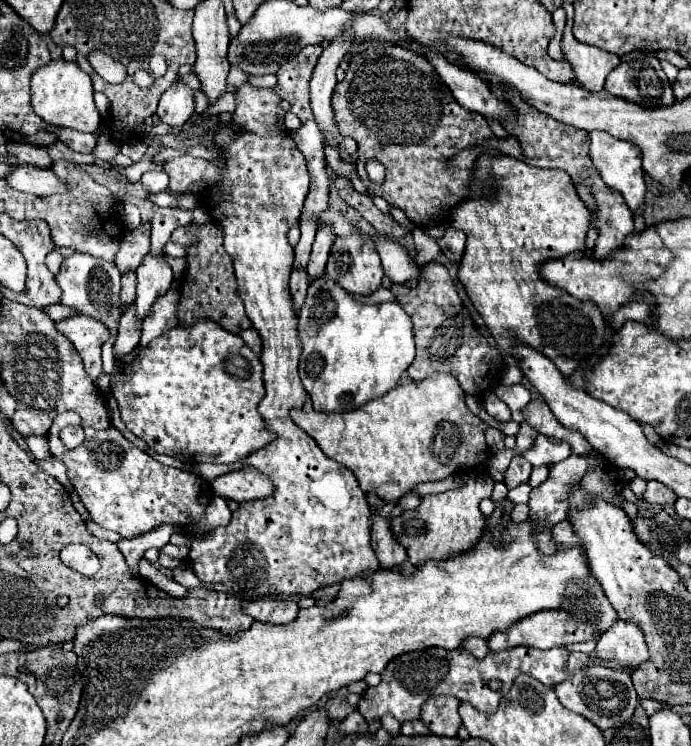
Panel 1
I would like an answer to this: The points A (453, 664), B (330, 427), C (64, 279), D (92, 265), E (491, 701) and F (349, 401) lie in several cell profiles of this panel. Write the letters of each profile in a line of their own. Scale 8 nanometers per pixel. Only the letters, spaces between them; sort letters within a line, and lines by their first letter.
A E
B
C D
F

